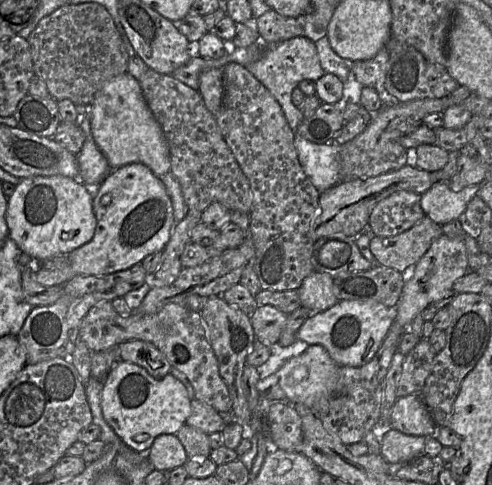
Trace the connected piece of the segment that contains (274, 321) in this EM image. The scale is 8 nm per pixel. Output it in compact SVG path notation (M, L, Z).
M271 305L257 306L250 320L257 340L267 346L276 346L288 314Z

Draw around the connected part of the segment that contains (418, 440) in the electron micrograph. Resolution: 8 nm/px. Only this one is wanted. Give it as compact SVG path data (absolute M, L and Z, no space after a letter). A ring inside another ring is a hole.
M392 427L383 435L381 455L389 464L403 464L424 454L427 437L406 435Z

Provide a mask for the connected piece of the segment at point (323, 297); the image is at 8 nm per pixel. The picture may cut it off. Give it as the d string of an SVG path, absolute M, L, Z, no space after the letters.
M322 272L310 273L297 292L301 306L309 309L311 313L325 311L339 301L334 292L333 278Z

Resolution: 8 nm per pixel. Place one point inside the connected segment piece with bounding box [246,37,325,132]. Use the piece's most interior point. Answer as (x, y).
(282, 66)

